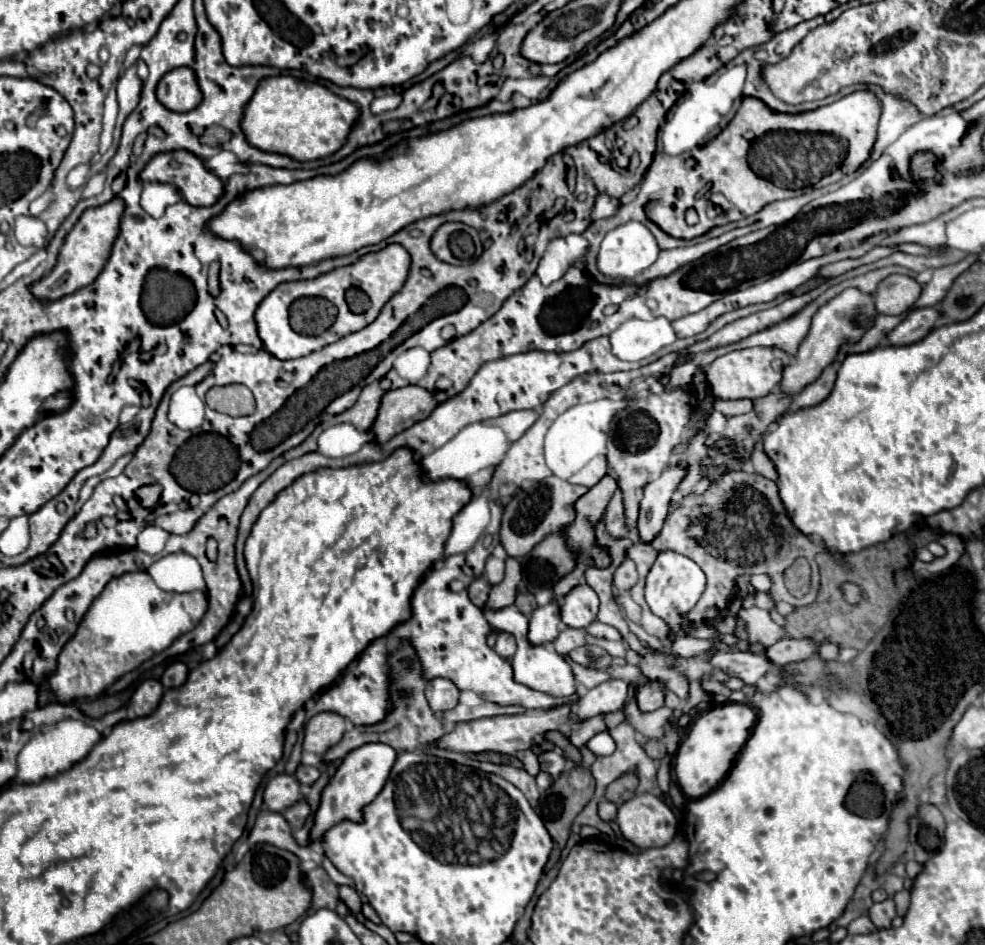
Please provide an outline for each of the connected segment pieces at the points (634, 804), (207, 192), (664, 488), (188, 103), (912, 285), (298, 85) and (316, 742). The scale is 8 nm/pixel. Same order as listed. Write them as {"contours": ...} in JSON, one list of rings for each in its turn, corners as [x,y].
{"contours":[[[[637,789],[633,799],[619,807],[617,823],[623,837],[639,849],[663,847],[677,831],[677,819],[661,796],[637,795]]],[[[167,151],[167,153],[157,153],[141,171],[139,179],[143,183],[169,183],[175,185],[177,191],[181,193],[181,197],[189,203],[189,205],[213,205],[221,193],[223,193],[223,181],[213,175],[205,165],[203,159],[195,157],[189,151]]],[[[671,465],[665,469],[657,479],[645,485],[641,509],[639,509],[639,535],[641,541],[649,543],[657,537],[657,533],[663,527],[663,521],[667,517],[667,507],[671,501],[673,491],[679,487],[683,477],[687,475],[687,469],[681,465]]],[[[179,67],[179,69],[173,69],[167,75],[163,75],[155,93],[157,93],[157,99],[161,101],[161,105],[165,105],[169,111],[177,111],[177,113],[195,109],[203,99],[195,73],[189,67]]],[[[889,275],[877,287],[877,309],[885,315],[901,315],[909,311],[917,297],[921,295],[923,285],[909,275]]],[[[279,75],[259,83],[245,105],[241,129],[245,139],[261,151],[287,155],[295,161],[313,161],[341,149],[357,117],[357,105],[331,93],[327,87],[305,83],[291,75]]],[[[317,713],[305,725],[303,751],[323,755],[329,747],[337,745],[345,733],[345,719],[337,713]]]]}

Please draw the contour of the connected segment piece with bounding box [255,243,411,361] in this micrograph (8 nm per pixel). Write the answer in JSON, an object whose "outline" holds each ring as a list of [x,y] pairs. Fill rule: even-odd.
{"outline":[[[393,243],[377,253],[363,255],[353,265],[333,269],[317,279],[281,283],[261,301],[261,305],[255,311],[259,339],[263,341],[265,349],[281,361],[305,357],[313,351],[319,351],[325,345],[331,345],[341,337],[373,323],[383,305],[405,285],[409,265],[409,253],[401,245]],[[351,287],[357,287],[369,295],[371,305],[361,313],[355,313],[345,299],[345,291]]]}

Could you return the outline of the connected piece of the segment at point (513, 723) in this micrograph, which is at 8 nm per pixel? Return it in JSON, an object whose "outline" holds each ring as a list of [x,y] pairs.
{"outline":[[[557,707],[547,711],[545,715],[533,715],[533,713],[521,713],[521,715],[501,715],[501,717],[483,717],[473,719],[465,723],[455,723],[455,727],[441,737],[441,741],[433,741],[435,747],[457,751],[457,753],[483,753],[483,751],[495,751],[503,755],[515,755],[521,749],[529,749],[533,743],[533,737],[543,735],[545,731],[557,729],[559,725],[567,725],[569,719],[569,707]]]}

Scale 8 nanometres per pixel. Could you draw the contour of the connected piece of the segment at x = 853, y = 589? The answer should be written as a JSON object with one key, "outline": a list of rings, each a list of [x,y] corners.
{"outline":[[[845,583],[843,585],[843,593],[845,593],[845,599],[851,603],[851,605],[857,605],[861,599],[863,599],[863,591],[859,585],[853,585],[853,583]]]}

